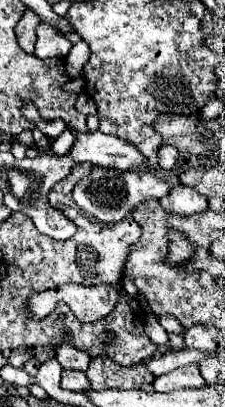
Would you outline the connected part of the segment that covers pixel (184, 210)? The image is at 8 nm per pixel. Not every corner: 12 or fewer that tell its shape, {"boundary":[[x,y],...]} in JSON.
{"boundary":[[183,183],[161,199],[167,211],[193,215],[207,209],[207,197]]}

